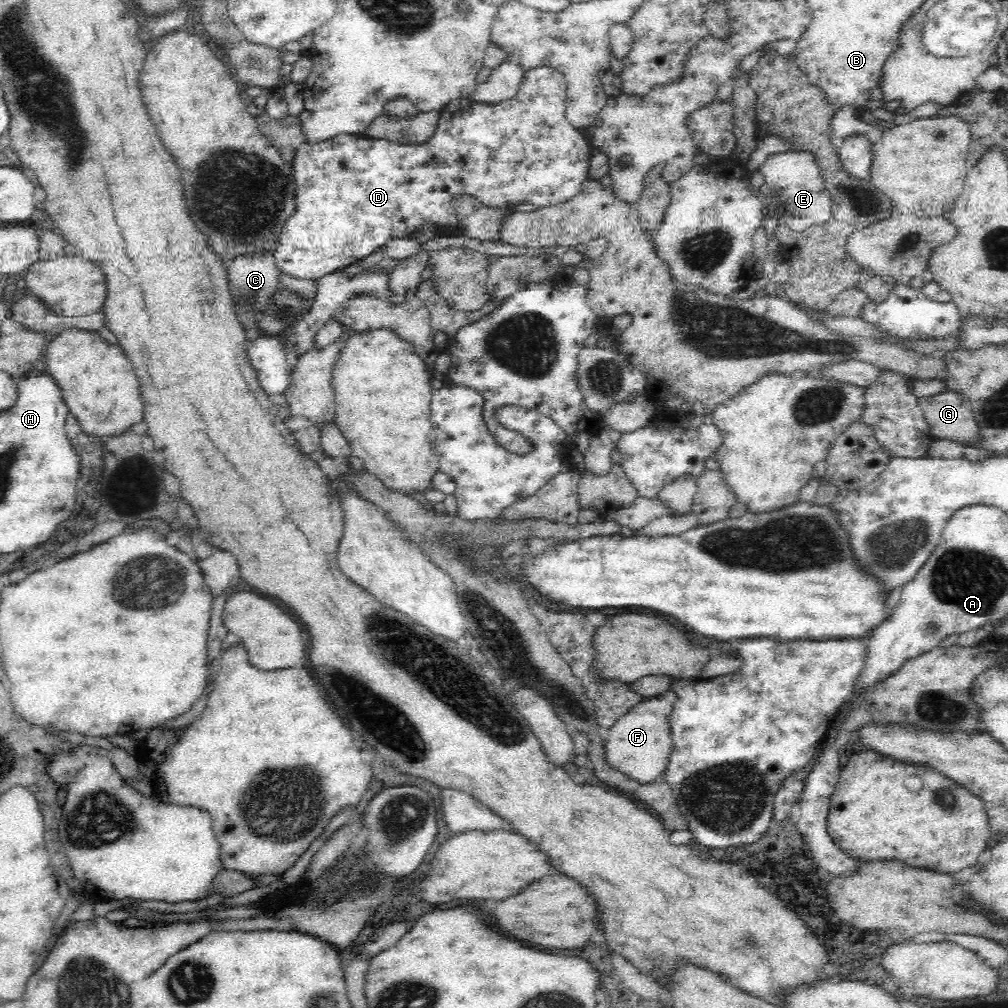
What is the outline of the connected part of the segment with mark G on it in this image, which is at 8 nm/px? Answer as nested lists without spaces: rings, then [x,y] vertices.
[[[946,390],[932,397],[920,397],[919,406],[934,438],[978,447],[983,436],[964,394]]]

